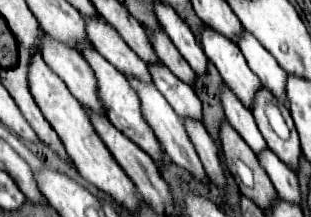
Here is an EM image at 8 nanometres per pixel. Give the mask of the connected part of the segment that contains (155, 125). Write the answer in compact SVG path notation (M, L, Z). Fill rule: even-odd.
M126 75L126 79L128 79L130 87L136 91L138 99L140 99L140 109L142 109L142 115L144 115L146 123L150 125L150 129L154 131L156 139L160 141L162 149L170 155L170 159L172 159L176 165L184 167L186 171L194 173L200 181L208 181L208 177L206 177L206 173L204 173L204 169L202 169L202 163L198 161L198 155L194 153L194 147L190 145L190 139L186 137L186 131L182 129L180 117L174 113L174 109L170 109L170 103L162 97L162 93L158 93L158 89L154 89L154 85L150 85L150 83L146 83L146 81L140 81L140 79L136 79L136 77Z

